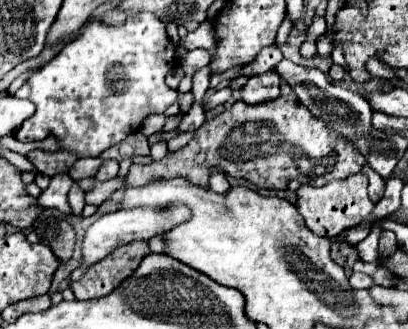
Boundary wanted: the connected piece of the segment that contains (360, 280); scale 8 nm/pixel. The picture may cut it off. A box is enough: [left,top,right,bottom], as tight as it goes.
[349,273,375,289]

